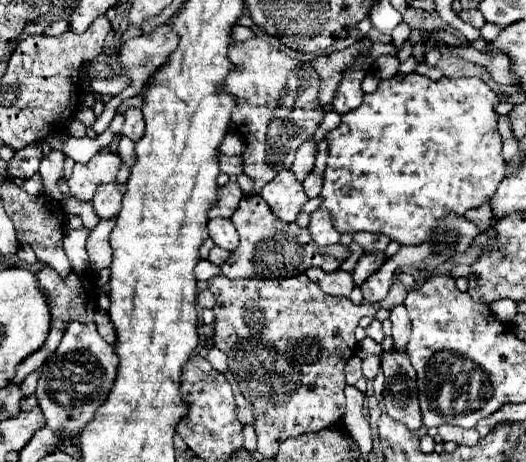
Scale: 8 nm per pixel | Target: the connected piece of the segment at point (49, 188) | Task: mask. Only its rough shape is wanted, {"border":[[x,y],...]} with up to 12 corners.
{"border":[[51,151],[41,159],[39,173],[45,193],[61,199],[57,181],[63,175],[65,153]]}

